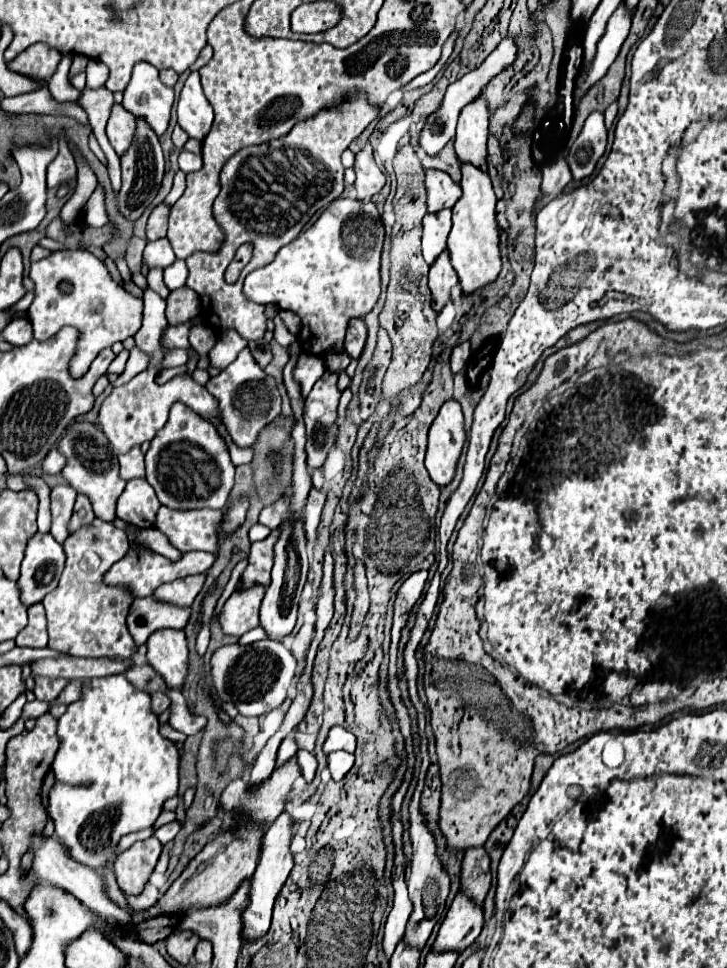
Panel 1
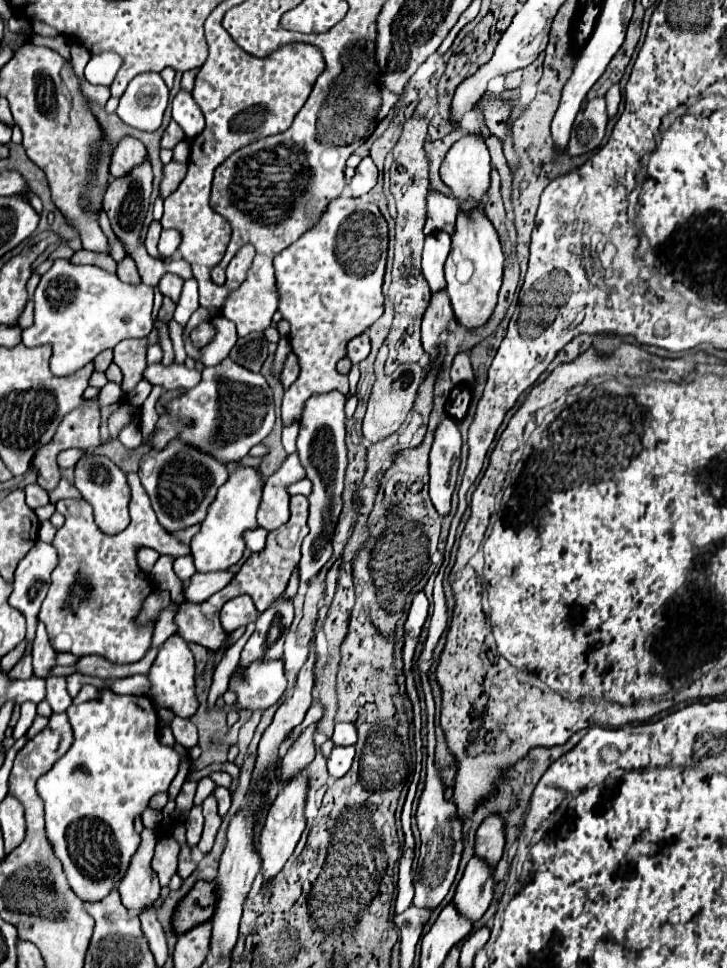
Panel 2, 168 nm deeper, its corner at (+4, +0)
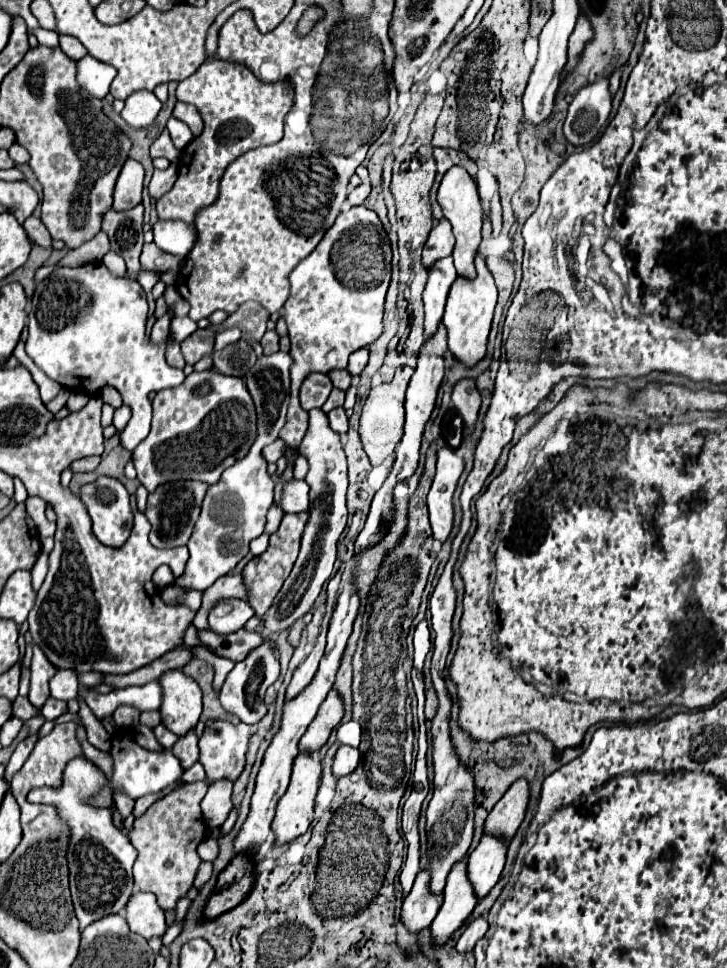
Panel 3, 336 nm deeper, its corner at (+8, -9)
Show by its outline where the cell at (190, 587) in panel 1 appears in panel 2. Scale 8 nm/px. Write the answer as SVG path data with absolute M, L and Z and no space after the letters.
M215 571L215 573L195 573L191 583L185 587L185 597L191 603L203 603L213 593L227 587L233 579L231 571Z

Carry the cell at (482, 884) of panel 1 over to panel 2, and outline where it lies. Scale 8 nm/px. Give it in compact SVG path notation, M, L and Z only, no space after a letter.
M489 815L477 829L475 855L481 855L493 863L499 863L505 847L505 821L501 815Z

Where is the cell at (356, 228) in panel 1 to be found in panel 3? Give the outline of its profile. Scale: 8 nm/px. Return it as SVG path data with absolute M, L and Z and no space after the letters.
M353 206L345 212L341 212L335 220L335 224L325 232L323 240L317 244L317 248L303 258L293 272L289 274L291 292L283 306L283 320L289 328L289 340L291 340L291 404L287 410L287 422L279 432L279 438L291 446L299 448L305 430L307 430L307 412L299 404L299 388L303 380L313 372L331 372L335 368L347 368L347 358L351 352L369 346L375 342L383 330L383 302L385 292L391 280L391 244L387 238L387 232L383 230L381 220L377 214L365 206Z

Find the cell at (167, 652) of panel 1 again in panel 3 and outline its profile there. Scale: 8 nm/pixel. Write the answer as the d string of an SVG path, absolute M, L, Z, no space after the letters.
M177 670L165 672L159 686L163 690L163 704L159 708L163 724L177 736L193 730L201 716L201 690L197 682Z

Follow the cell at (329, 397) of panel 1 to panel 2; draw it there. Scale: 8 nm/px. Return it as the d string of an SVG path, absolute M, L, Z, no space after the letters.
M339 391L313 395L305 403L305 415L299 429L297 453L307 471L307 479L313 483L309 495L309 535L303 539L303 557L299 561L299 583L307 583L325 567L333 555L333 533L343 509L343 487L347 469L345 447L345 395Z

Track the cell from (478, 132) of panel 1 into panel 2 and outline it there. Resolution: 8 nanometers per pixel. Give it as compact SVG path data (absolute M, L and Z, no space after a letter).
M467 135L461 141L457 141L449 149L447 157L443 159L439 175L441 175L441 181L451 189L453 197L459 201L459 207L465 215L471 215L475 209L483 207L485 195L491 185L491 159L489 159L489 151L483 139L475 135Z

